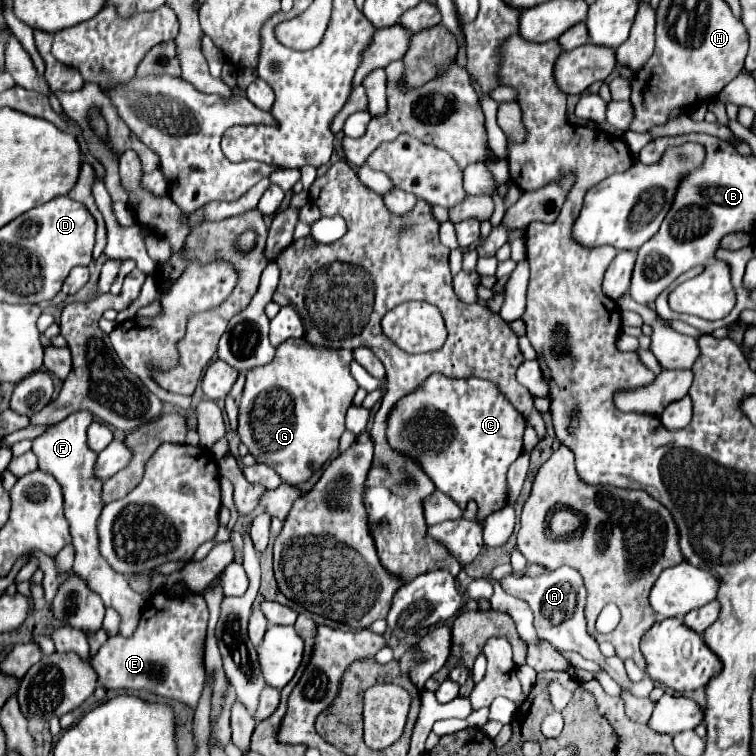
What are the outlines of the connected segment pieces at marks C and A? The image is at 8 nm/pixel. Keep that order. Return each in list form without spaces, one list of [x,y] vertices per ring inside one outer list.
[[[432,375],[428,381],[410,395],[408,405],[398,405],[392,409],[388,417],[388,443],[412,455],[422,469],[430,475],[436,483],[436,489],[446,493],[462,511],[466,509],[468,501],[476,501],[478,517],[482,521],[494,511],[500,511],[508,505],[506,501],[506,471],[522,453],[522,437],[524,437],[526,421],[520,411],[508,401],[508,397],[498,389],[496,383],[486,379],[446,379],[442,375]]]
[[[562,565],[562,567],[554,569],[554,571],[548,571],[548,573],[538,575],[538,577],[516,579],[512,575],[504,575],[500,579],[500,585],[502,585],[502,589],[506,593],[510,593],[510,595],[514,595],[518,599],[524,599],[530,605],[530,609],[534,611],[534,625],[536,625],[536,631],[538,631],[540,639],[546,639],[548,643],[552,643],[558,649],[578,651],[582,657],[598,663],[606,673],[610,673],[620,687],[628,687],[630,691],[634,689],[636,695],[648,697],[648,693],[652,691],[652,681],[650,679],[642,679],[640,683],[632,685],[628,681],[628,677],[622,675],[622,661],[618,657],[606,659],[598,651],[598,643],[588,635],[588,631],[586,631],[586,619],[584,619],[586,591],[584,591],[584,583],[582,583],[578,571],[574,571],[568,565]]]

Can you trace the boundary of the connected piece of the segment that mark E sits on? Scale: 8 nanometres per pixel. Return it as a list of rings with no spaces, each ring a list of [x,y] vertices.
[[[156,593],[146,603],[138,629],[132,637],[110,637],[90,663],[98,673],[98,683],[106,689],[140,689],[176,699],[196,711],[206,683],[200,647],[204,647],[208,607],[202,595],[190,593],[184,599],[168,599],[164,595],[166,593]]]

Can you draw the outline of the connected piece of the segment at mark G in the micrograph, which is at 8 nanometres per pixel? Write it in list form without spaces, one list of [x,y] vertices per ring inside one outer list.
[[[288,339],[278,345],[276,357],[268,365],[246,373],[238,417],[240,441],[256,457],[256,461],[270,465],[288,485],[308,481],[338,449],[340,435],[344,433],[344,415],[358,389],[358,383],[350,375],[350,361],[350,349],[328,349],[310,345],[306,339]]]

